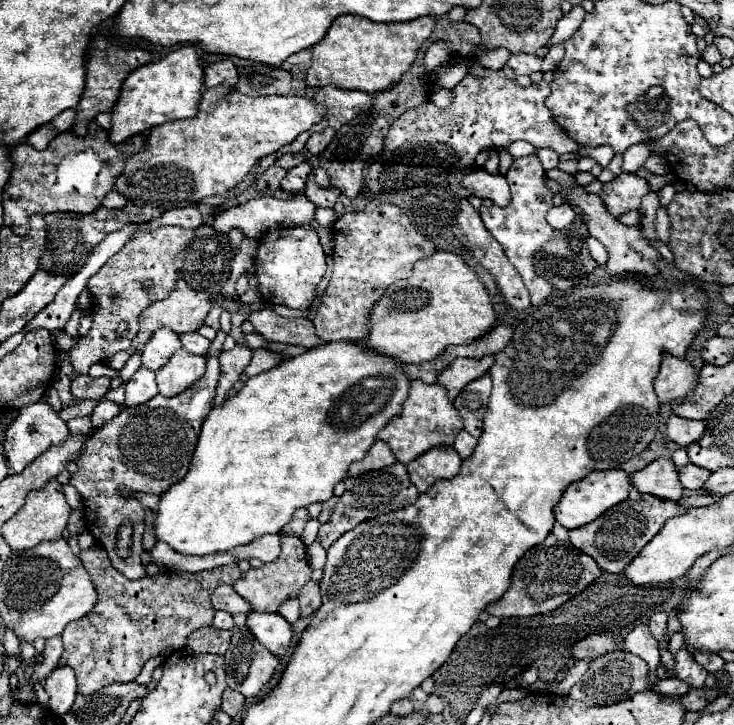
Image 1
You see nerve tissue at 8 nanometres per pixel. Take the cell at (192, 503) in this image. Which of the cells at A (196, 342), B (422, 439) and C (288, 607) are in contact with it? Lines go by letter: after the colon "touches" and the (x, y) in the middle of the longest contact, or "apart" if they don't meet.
A: apart
B: touches (396, 415)
C: apart

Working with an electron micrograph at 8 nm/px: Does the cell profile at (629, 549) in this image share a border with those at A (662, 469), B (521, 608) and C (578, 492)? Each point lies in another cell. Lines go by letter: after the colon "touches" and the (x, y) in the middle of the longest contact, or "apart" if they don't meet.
A: touches (660, 498)
B: touches (587, 555)
C: touches (599, 516)

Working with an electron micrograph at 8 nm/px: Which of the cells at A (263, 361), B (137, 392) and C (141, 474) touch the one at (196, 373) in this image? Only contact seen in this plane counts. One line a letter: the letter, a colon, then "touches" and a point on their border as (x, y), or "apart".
A: apart
B: touches (156, 382)
C: touches (188, 387)

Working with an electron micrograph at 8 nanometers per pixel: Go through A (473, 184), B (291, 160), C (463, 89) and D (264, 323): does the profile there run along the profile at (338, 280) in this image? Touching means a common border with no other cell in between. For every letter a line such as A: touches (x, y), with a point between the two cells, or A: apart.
A: apart
B: apart
C: touches (395, 205)
D: touches (315, 332)

